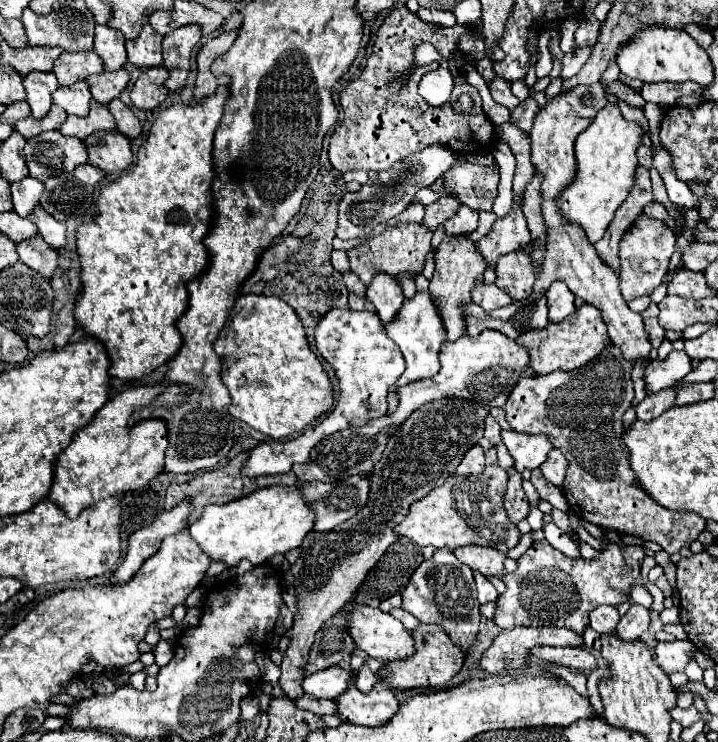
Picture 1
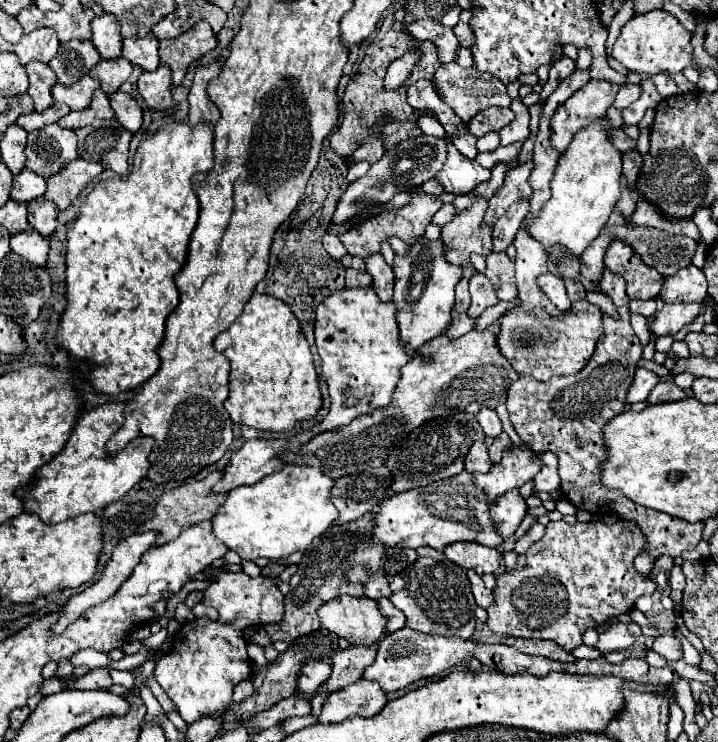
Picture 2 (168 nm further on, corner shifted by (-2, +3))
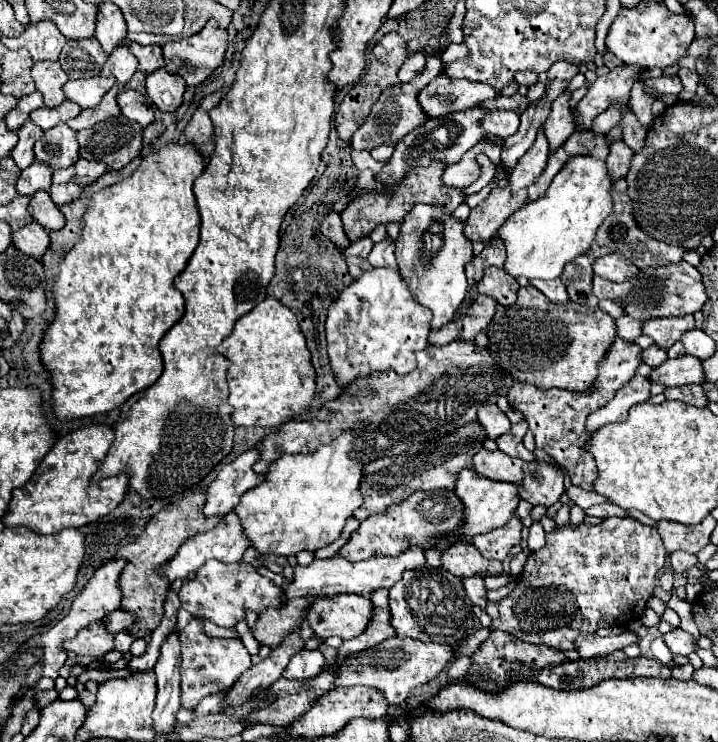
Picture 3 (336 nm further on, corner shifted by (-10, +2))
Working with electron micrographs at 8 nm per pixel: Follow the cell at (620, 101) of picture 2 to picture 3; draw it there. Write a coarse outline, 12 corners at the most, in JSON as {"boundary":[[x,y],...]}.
{"boundary":[[613,104],[593,120],[591,132],[607,134],[619,120],[625,104]]}

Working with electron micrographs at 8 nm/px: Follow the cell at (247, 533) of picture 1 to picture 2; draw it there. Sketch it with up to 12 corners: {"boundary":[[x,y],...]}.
{"boundary":[[285,465],[231,489],[213,535],[245,561],[305,551],[333,479]]}

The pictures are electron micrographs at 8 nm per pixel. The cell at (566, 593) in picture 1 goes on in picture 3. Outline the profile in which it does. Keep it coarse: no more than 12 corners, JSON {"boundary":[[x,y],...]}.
{"boundary":[[631,518],[563,526],[489,630],[573,650],[639,620],[667,560]]}

